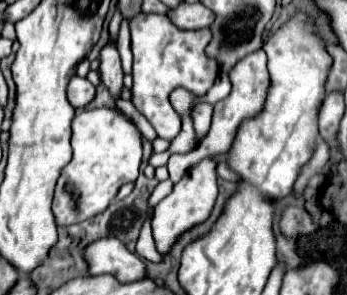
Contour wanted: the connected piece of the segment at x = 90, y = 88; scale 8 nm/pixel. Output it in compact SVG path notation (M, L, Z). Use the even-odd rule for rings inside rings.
M73 76L67 86L67 98L73 108L85 108L95 98L95 86L87 78Z

